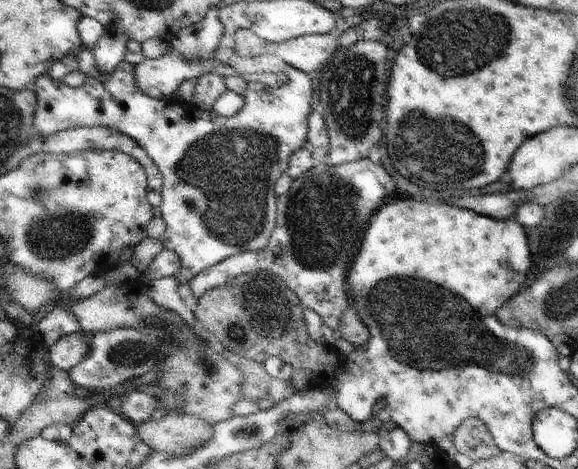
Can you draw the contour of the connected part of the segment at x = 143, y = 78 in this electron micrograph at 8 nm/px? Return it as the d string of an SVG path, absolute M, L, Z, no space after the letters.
M176 50L164 57L149 60L145 58L134 72L135 84L143 94L159 100L170 100L184 79L217 73L220 77L239 76L228 64L221 64L210 56L207 60L186 61Z

